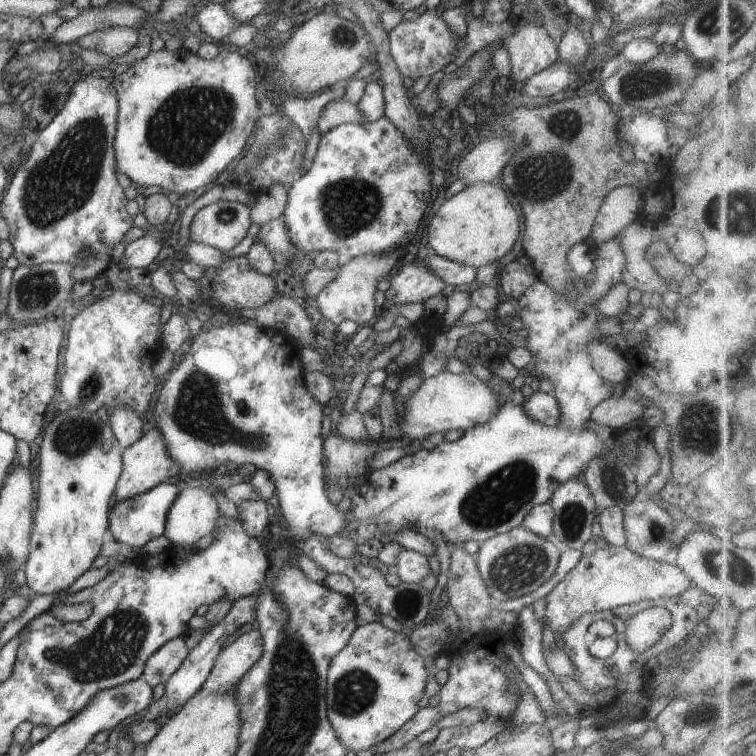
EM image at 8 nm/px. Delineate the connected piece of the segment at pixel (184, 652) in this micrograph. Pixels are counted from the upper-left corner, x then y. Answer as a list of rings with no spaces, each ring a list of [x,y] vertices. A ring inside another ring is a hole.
[[[176,637],[165,642],[148,658],[143,668],[142,678],[154,688],[165,682],[180,668],[189,653],[183,637]]]

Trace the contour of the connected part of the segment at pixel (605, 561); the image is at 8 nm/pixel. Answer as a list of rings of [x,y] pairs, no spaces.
[[[609,544],[606,547],[597,548],[592,554],[582,555],[576,566],[567,572],[564,579],[554,586],[547,596],[543,624],[548,622],[555,634],[556,632],[562,634],[569,627],[569,624],[572,624],[573,620],[576,620],[584,613],[610,610],[622,605],[639,603],[640,601],[657,601],[658,599],[679,597],[692,586],[694,584],[692,584],[689,576],[683,570],[680,570],[680,567],[676,564],[672,565],[664,561],[647,559],[632,552],[627,546],[615,547]]]

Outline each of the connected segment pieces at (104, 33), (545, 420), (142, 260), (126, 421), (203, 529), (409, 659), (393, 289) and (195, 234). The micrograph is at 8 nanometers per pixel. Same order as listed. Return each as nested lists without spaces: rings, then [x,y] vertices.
[[[113,26],[81,36],[76,42],[84,49],[97,50],[115,59],[117,56],[126,54],[137,40],[138,33],[133,28]]]
[[[537,389],[523,400],[523,411],[544,426],[553,427],[562,420],[562,410],[555,396]]]
[[[160,225],[159,228],[154,228],[150,235],[128,243],[122,257],[127,268],[148,266],[158,255],[158,249],[160,248],[158,242],[162,242],[162,234],[164,234],[164,228],[163,225]]]
[[[120,407],[111,410],[108,414],[110,415],[109,427],[122,448],[128,448],[144,434],[142,428],[144,420],[134,411]]]
[[[188,487],[168,509],[163,535],[174,547],[192,547],[202,536],[212,534],[220,515],[219,504],[207,488]]]
[[[376,621],[356,627],[348,644],[336,653],[327,670],[327,689],[325,701],[330,724],[336,731],[338,740],[348,748],[358,753],[376,746],[386,740],[421,709],[418,702],[424,698],[424,688],[428,678],[428,659],[425,659],[412,644],[408,633],[390,630],[382,622]]]
[[[423,256],[402,266],[402,270],[390,278],[390,284],[385,292],[385,310],[393,304],[424,303],[427,298],[440,294],[446,285],[423,264]]]
[[[217,201],[207,205],[193,217],[189,238],[224,253],[246,236],[251,225],[250,209],[239,201]]]

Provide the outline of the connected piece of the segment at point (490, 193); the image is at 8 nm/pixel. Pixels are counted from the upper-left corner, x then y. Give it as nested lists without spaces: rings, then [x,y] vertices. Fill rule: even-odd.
[[[476,183],[446,199],[428,224],[430,252],[448,260],[474,267],[496,263],[508,254],[520,232],[520,216],[499,184]]]

